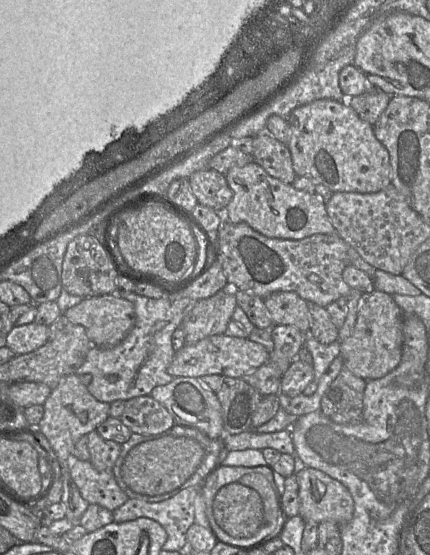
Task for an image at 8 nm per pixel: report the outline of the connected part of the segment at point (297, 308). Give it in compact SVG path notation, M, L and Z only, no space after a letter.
M293 291L274 292L264 298L273 324L292 325L309 332L311 314L309 303Z

